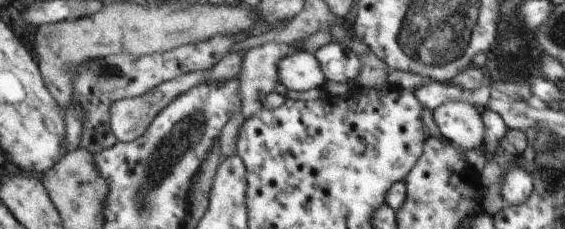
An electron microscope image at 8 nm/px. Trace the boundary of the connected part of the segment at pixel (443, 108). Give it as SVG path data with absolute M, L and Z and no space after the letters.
M458 101L442 103L432 110L432 118L439 128L440 135L449 142L456 143L462 150L481 148L484 125L479 117L479 111L473 104L467 105L467 102Z

